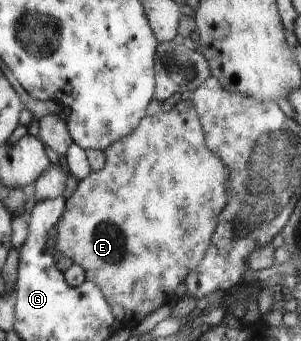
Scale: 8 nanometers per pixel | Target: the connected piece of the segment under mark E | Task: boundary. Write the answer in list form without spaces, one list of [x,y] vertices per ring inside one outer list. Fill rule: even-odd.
[[[190,100],[180,101],[170,111],[161,111],[159,114],[144,118],[134,131],[124,136],[124,139],[115,141],[104,152],[104,167],[98,172],[92,171],[87,178],[79,181],[72,195],[66,198],[66,210],[60,216],[60,223],[57,224],[57,244],[55,247],[62,255],[70,257],[74,264],[78,264],[84,269],[86,280],[99,284],[103,294],[112,305],[114,314],[118,317],[119,325],[121,325],[124,317],[134,317],[136,321],[141,321],[146,315],[154,313],[160,305],[166,304],[166,297],[170,298],[170,294],[175,293],[176,287],[184,279],[187,279],[188,274],[203,261],[204,256],[207,254],[208,246],[211,244],[212,234],[218,225],[219,215],[226,209],[227,203],[231,198],[231,191],[228,189],[230,171],[218,159],[218,154],[216,152],[212,153],[211,148],[207,146],[202,121],[199,119],[199,114]]]

